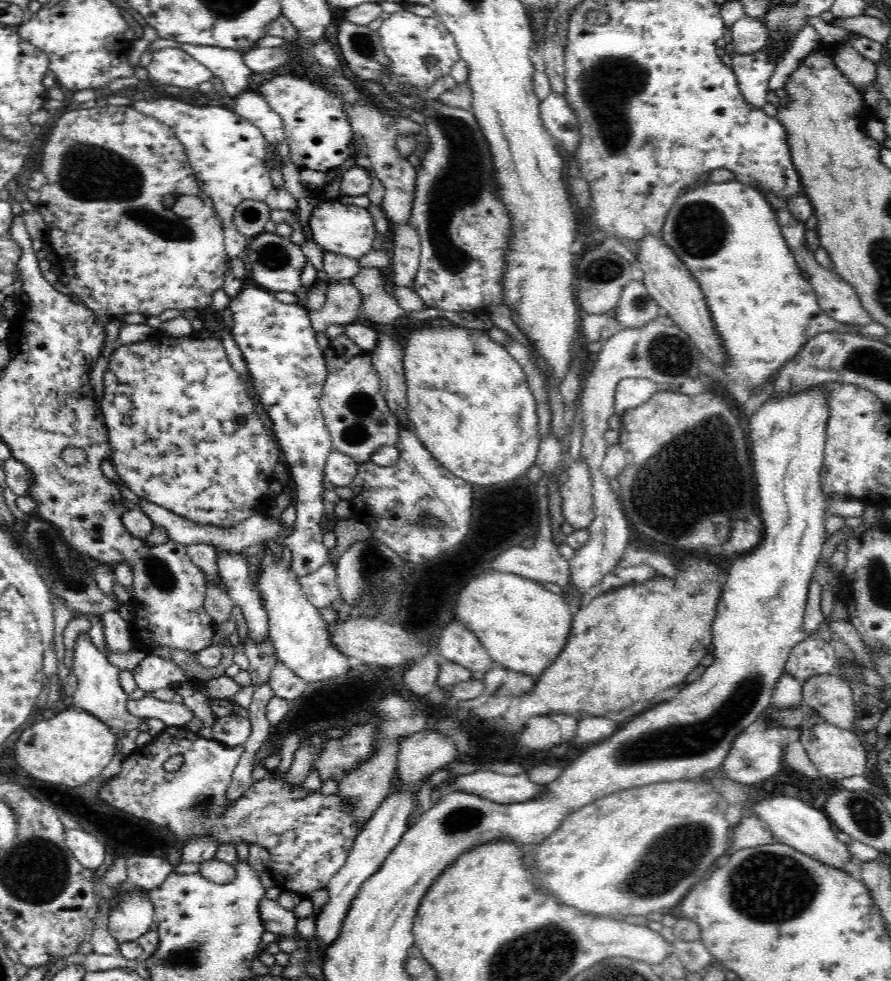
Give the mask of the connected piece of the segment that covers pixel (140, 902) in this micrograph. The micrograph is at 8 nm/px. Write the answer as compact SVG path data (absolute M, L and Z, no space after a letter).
M135 891L123 899L110 908L108 924L109 933L120 945L138 941L140 936L150 930L150 924L156 919L149 895Z

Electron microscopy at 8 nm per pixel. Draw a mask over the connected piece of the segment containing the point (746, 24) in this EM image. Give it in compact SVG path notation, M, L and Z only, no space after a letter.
M744 15L731 26L734 52L750 54L766 47L769 38L768 27L761 17L751 18Z

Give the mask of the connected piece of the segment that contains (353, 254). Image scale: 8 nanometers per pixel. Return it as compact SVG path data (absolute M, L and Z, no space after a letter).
M323 188L320 191L310 191L310 194L320 200L309 218L313 240L320 248L326 252L356 259L362 258L364 254L374 250L372 242L376 240L377 231L374 227L374 219L366 207L342 203L338 201L339 197L331 201L323 201Z

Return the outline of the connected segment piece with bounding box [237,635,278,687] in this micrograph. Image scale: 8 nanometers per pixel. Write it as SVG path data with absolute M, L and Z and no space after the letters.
M247 635L246 638L242 638L242 642L240 641L237 647L249 658L247 671L251 676L251 686L268 683L270 672L274 664L278 662L276 647L272 639L268 636L265 641L256 643Z

